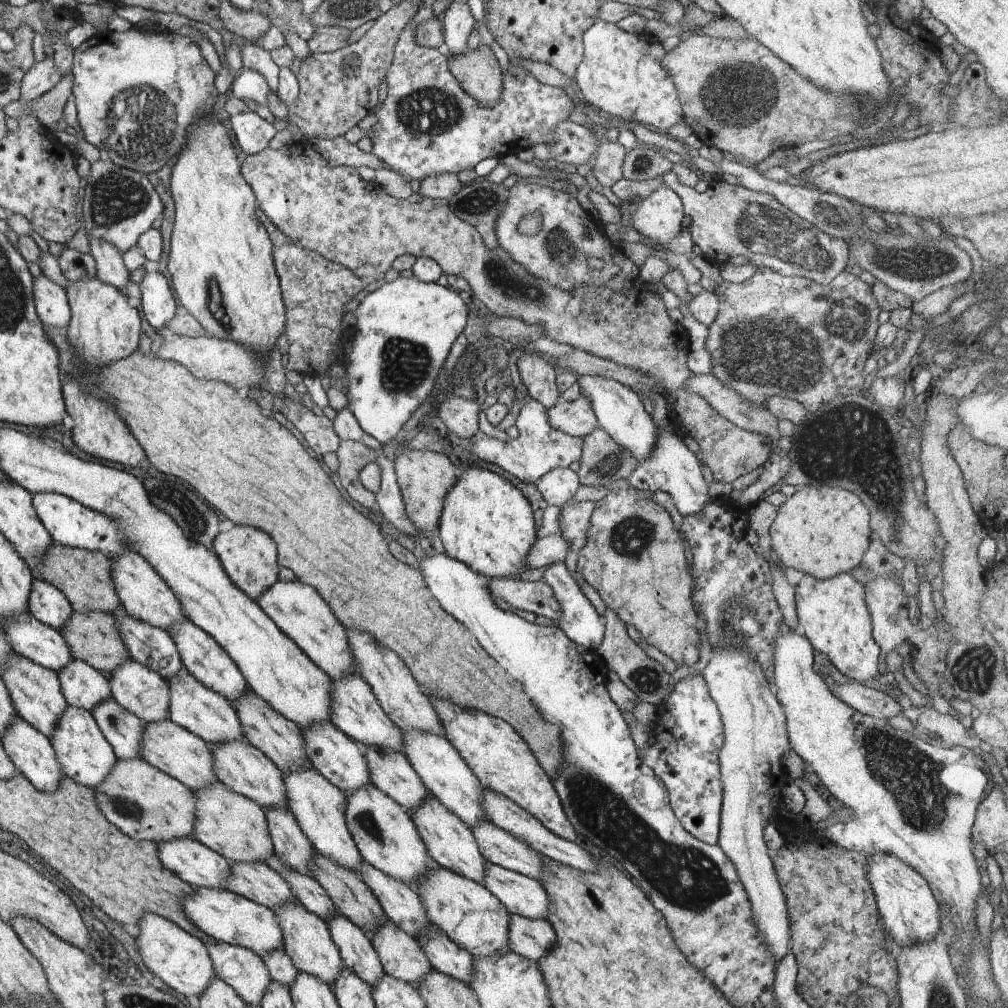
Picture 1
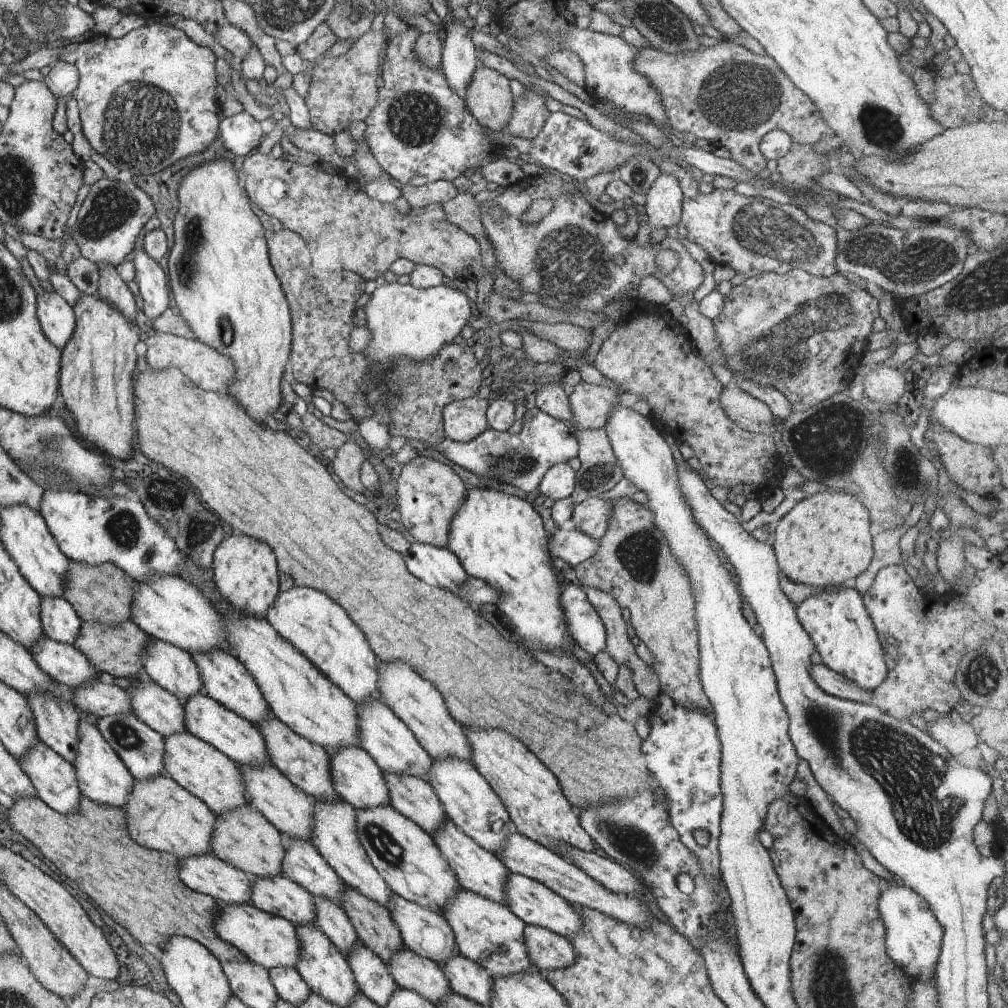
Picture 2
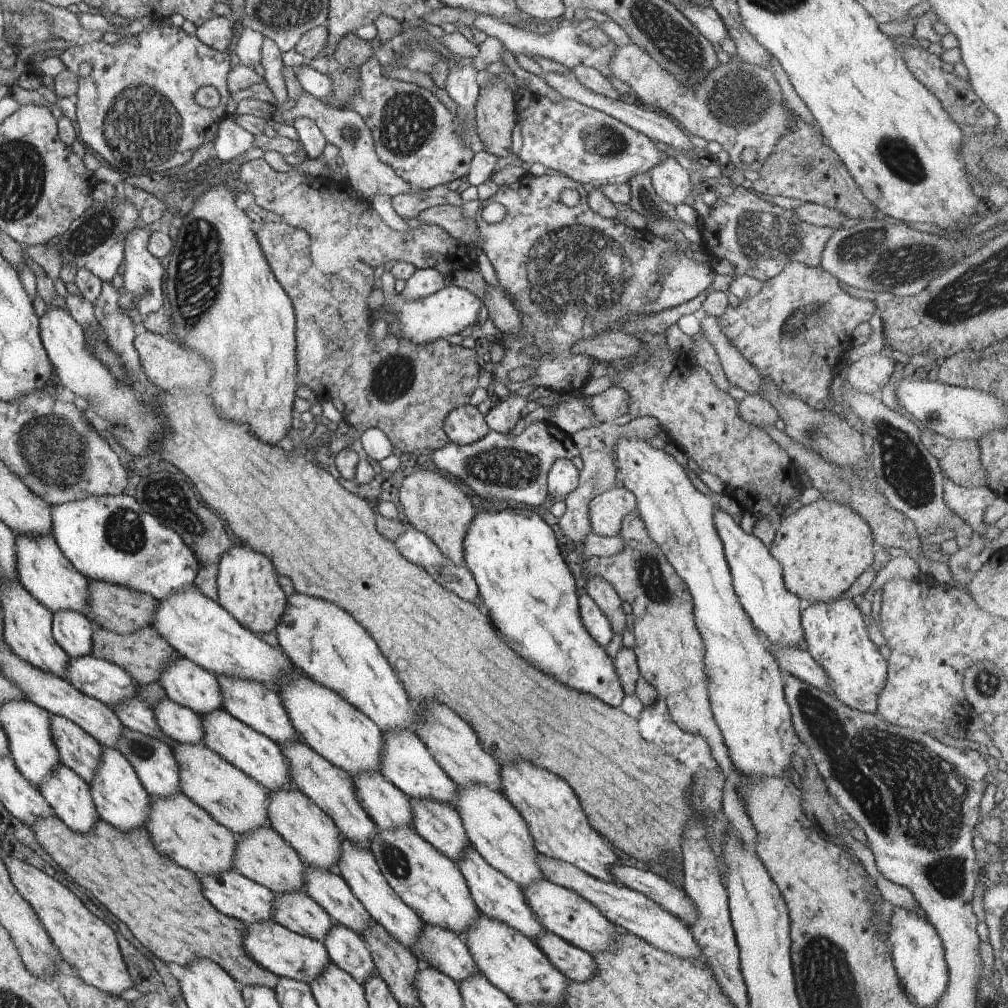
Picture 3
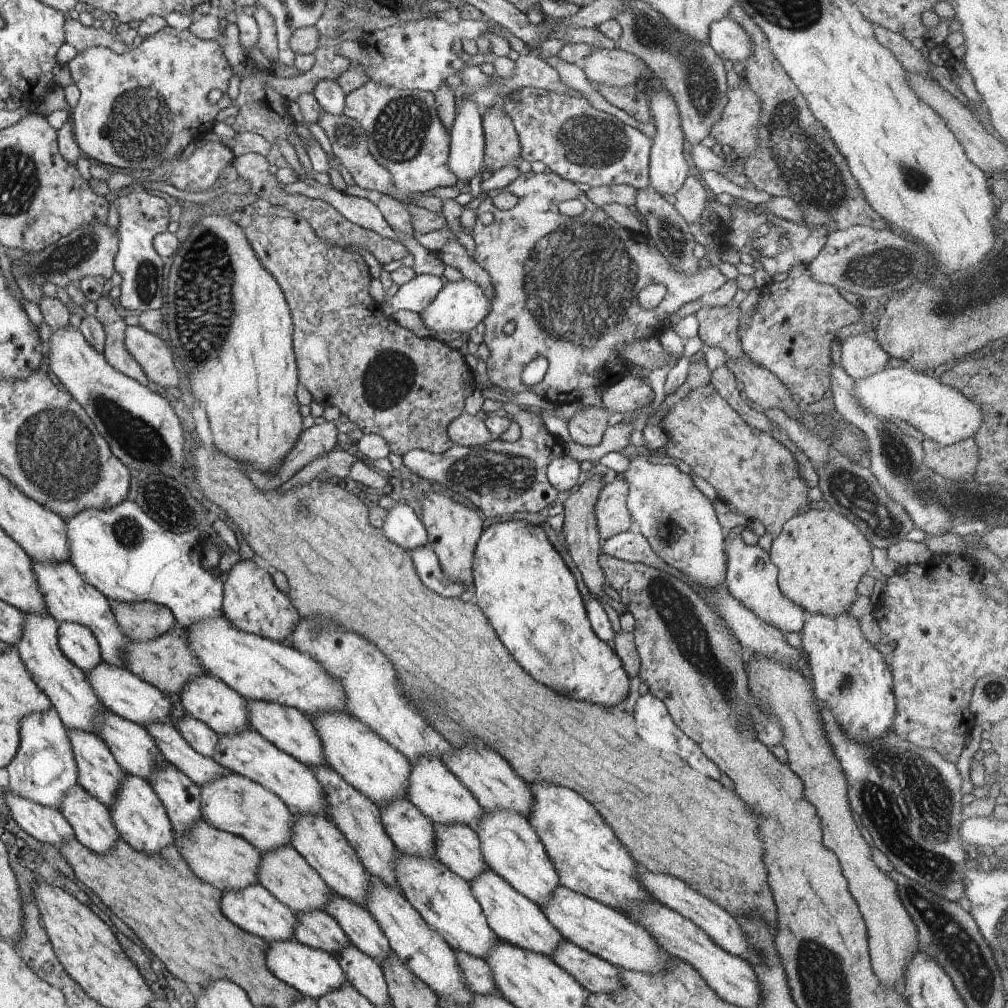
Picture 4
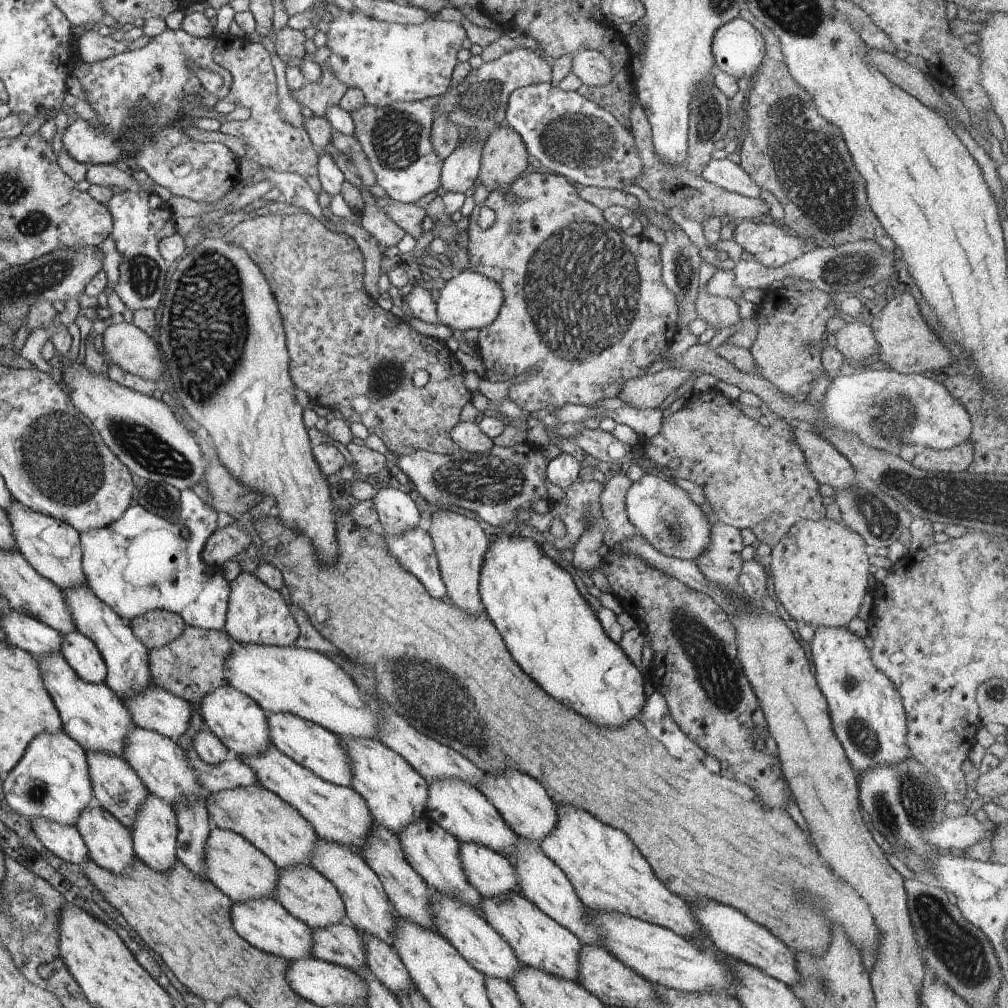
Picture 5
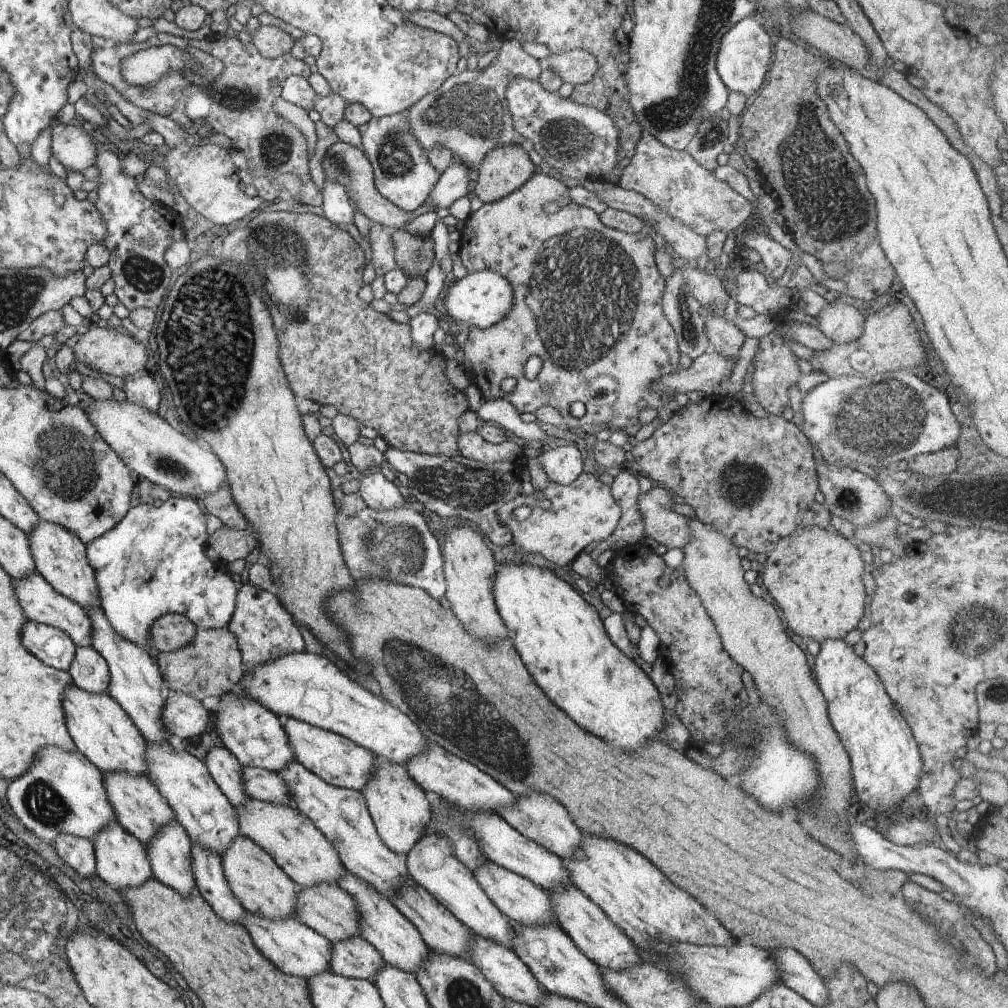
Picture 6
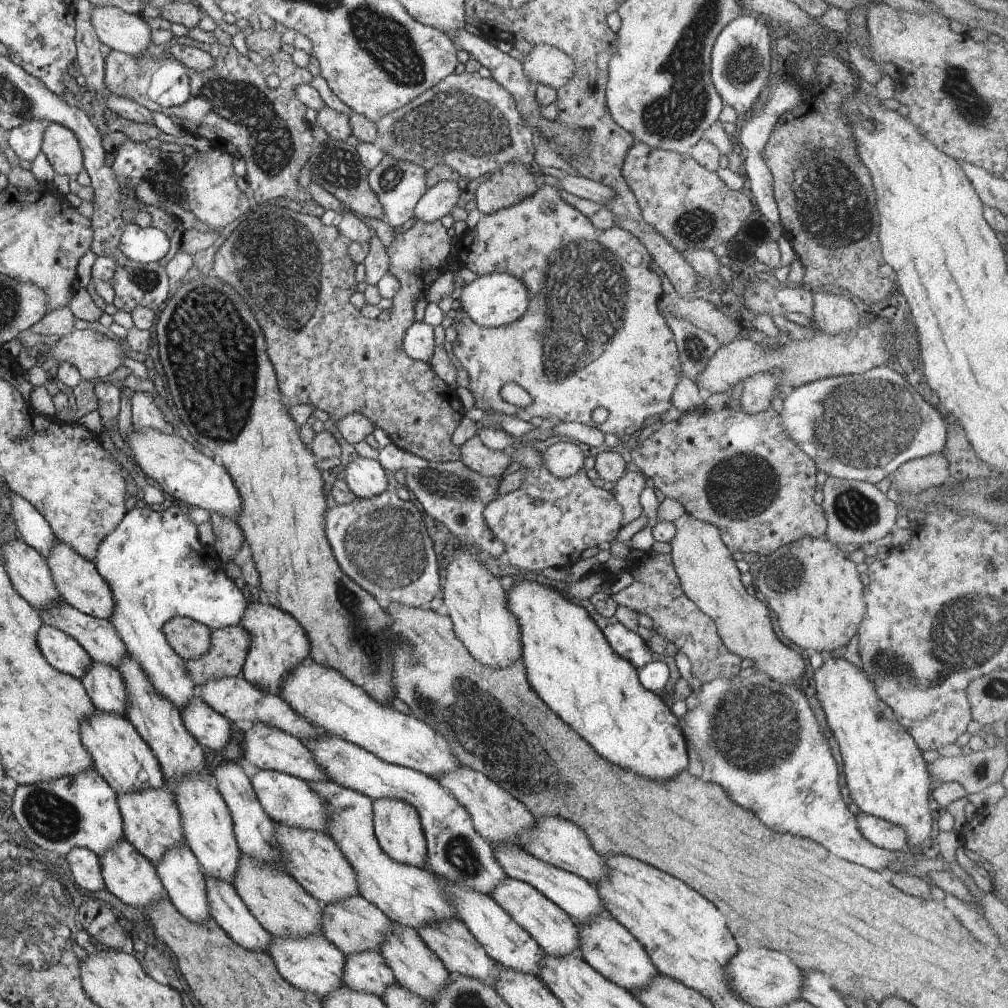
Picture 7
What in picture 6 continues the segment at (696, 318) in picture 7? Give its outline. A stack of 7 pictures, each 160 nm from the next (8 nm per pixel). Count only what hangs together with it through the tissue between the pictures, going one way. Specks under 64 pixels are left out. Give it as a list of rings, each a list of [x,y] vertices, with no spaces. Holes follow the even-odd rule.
[[[714,309],[708,311],[709,317],[705,318],[707,328],[705,332],[710,349],[722,356],[738,360],[746,336],[736,325],[729,324],[724,317],[717,316],[717,311]]]

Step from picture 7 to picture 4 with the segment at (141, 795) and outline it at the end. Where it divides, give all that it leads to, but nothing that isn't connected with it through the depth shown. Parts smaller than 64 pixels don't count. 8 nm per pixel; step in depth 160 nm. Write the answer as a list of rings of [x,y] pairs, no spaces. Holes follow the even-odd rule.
[[[68,730],[71,744],[75,750],[75,758],[79,768],[79,785],[86,789],[96,800],[100,800],[109,809],[116,804],[120,791],[127,784],[127,774],[120,767],[108,746],[98,735],[82,732],[82,730]]]

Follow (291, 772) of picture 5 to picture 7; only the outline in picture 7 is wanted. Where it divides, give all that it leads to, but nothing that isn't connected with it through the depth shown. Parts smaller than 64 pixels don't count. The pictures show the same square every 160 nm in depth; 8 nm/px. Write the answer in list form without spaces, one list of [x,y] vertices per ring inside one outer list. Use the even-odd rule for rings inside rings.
[[[307,782],[321,798],[327,814],[325,830],[340,847],[345,859],[357,876],[358,893],[375,904],[389,919],[419,930],[425,924],[438,924],[439,920],[457,918],[455,908],[447,899],[443,883],[426,868],[405,865],[390,858],[377,841],[373,827],[373,800],[361,792],[347,789],[335,782]]]

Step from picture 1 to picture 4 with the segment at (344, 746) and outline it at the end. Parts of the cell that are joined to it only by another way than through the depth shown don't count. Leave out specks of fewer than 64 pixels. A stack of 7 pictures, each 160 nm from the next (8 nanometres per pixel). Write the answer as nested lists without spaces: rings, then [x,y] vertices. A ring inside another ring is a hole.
[[[396,798],[379,810],[386,833],[398,852],[416,858],[437,856],[434,824],[407,798]]]

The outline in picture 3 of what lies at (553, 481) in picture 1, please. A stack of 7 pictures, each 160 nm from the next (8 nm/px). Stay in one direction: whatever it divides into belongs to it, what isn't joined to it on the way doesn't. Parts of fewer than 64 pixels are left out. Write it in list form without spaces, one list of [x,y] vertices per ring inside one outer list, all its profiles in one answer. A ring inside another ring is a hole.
[[[571,459],[555,460],[547,474],[547,494],[554,498],[564,498],[580,484],[580,471]]]

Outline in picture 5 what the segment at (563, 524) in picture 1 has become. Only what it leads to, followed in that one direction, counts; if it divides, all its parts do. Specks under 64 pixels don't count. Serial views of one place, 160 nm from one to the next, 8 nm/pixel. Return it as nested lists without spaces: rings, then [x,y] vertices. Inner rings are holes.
[[[616,473],[604,484],[604,490],[600,494],[600,506],[602,514],[606,518],[606,528],[603,532],[603,544],[613,549],[616,544],[626,542],[628,538],[639,533],[630,523],[626,511],[626,494],[630,490],[633,481],[627,474]]]

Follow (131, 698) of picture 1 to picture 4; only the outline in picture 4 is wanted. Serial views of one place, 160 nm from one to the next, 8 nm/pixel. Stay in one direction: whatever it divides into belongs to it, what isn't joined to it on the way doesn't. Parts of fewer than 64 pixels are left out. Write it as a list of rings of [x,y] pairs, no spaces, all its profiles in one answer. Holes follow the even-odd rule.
[[[185,715],[178,720],[176,728],[180,729],[188,745],[194,748],[195,752],[198,752],[201,756],[212,757],[219,750],[219,734],[214,732],[212,728],[208,728],[204,722]]]

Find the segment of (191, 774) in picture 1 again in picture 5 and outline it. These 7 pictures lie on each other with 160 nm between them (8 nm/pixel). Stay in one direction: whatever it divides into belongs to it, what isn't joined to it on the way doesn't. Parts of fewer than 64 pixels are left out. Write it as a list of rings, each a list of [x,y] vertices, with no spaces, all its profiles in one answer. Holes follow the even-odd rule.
[[[254,786],[214,792],[210,793],[206,806],[213,827],[230,830],[246,837],[260,852],[264,852],[279,870],[298,864],[311,866],[312,854],[316,852],[316,844],[320,838],[312,824],[274,792]]]

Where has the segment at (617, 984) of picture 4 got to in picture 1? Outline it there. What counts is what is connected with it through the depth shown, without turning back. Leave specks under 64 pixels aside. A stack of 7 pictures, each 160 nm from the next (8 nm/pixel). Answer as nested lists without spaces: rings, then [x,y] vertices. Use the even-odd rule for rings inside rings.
[[[517,914],[510,916],[510,950],[537,962],[555,947],[556,935],[546,919],[531,919]]]

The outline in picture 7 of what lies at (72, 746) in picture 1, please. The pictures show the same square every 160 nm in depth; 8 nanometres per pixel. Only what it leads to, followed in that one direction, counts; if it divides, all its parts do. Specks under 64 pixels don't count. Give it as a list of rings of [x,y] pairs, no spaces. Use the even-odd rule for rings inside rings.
[[[187,844],[172,847],[163,856],[162,860],[155,865],[155,868],[158,870],[160,880],[163,881],[163,887],[172,904],[188,920],[198,924],[212,918],[210,902],[207,899],[206,873],[203,872],[199,865],[198,857]]]

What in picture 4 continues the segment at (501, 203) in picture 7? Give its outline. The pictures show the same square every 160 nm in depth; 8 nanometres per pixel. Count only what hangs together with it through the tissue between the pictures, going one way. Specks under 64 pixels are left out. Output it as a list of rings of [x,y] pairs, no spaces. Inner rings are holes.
[[[498,102],[488,108],[482,118],[485,137],[483,171],[496,172],[504,166],[514,165],[515,158],[521,156],[522,148],[518,132],[507,116],[503,104]]]

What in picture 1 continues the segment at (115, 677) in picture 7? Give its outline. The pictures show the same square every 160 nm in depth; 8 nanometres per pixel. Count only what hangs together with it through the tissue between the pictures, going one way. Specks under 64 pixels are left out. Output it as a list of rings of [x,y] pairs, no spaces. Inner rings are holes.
[[[34,578],[29,608],[40,622],[59,630],[66,627],[75,612],[68,597],[56,585],[42,578]]]

